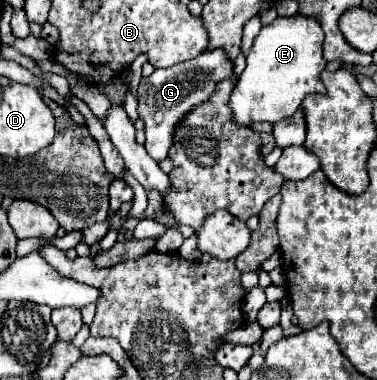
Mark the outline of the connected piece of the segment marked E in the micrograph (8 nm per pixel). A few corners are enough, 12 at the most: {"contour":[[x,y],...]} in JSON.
{"contour":[[311,16],[263,26],[231,94],[233,120],[279,122],[325,94]]}

